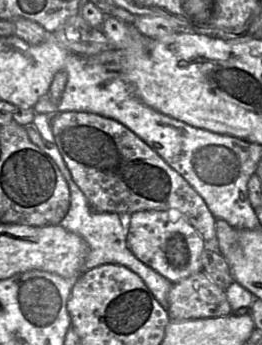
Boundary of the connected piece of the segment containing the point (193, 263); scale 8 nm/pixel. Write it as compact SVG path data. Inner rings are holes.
M162 210L132 213L127 228L127 244L141 262L172 283L202 270L201 256L206 244L209 245L183 216Z

